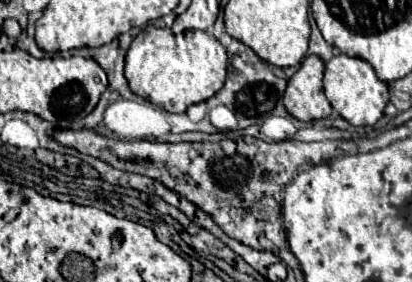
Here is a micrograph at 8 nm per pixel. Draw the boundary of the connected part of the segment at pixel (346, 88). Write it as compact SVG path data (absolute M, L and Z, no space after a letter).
M337 55L325 65L325 79L323 79L325 95L331 103L331 107L351 125L375 125L385 111L385 105L389 101L389 87L383 83L373 67L359 57L347 57Z

